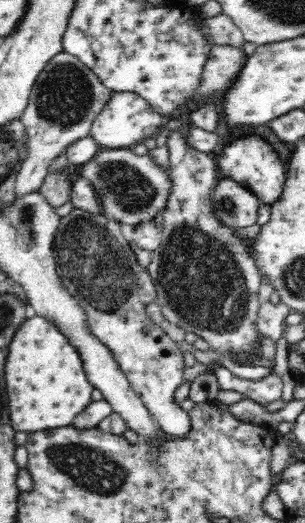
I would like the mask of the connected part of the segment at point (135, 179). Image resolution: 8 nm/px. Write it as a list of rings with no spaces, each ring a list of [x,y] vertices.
[[[126,148],[98,150],[80,165],[80,178],[84,178],[96,196],[99,213],[134,228],[144,222],[152,222],[158,214],[164,214],[172,198],[174,181],[170,168],[160,166],[147,154],[140,156]]]

